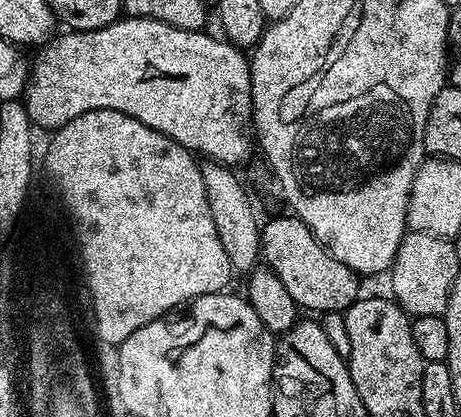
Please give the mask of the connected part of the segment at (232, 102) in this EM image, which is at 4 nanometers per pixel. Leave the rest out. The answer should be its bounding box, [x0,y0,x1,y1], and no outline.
[23,16,255,168]

